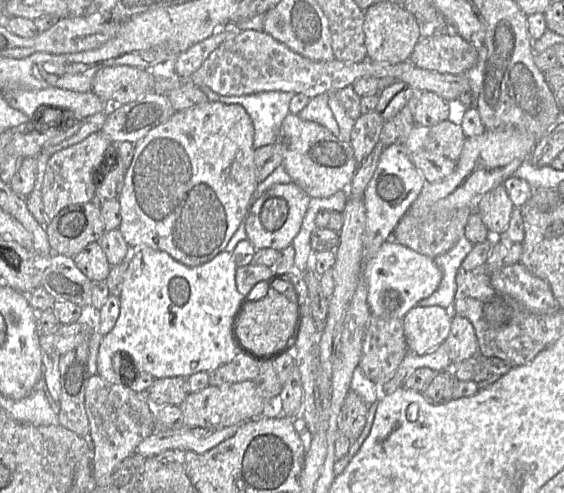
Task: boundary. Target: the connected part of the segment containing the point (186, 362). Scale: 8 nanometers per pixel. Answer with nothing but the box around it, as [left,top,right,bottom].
[97,247,244,384]

